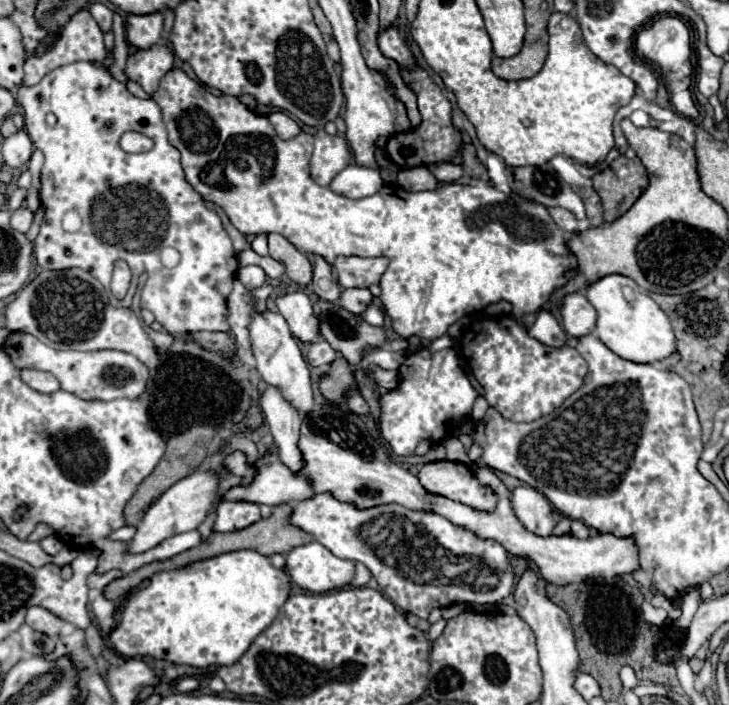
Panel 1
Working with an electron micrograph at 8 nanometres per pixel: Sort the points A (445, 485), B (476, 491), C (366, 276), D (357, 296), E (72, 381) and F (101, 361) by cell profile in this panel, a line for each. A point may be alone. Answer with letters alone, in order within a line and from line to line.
A B
C
D
E F

